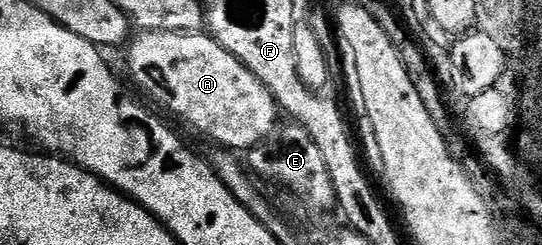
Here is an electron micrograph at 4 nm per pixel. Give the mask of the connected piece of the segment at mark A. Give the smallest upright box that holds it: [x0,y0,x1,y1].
[125,30,280,152]

